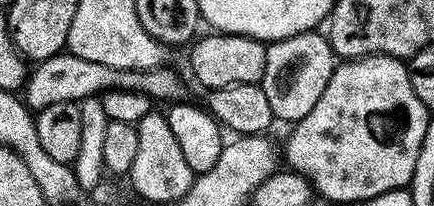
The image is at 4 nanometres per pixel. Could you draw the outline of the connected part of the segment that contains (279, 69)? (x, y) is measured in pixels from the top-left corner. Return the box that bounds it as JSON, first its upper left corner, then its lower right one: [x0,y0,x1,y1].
[262,34,336,126]

